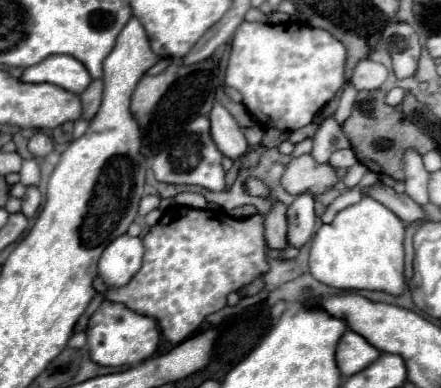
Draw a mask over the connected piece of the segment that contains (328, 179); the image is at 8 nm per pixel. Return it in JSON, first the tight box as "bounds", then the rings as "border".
{"bounds":[281,155,339,195],"border":[[[311,155],[293,157],[281,175],[281,185],[291,195],[299,195],[301,191],[317,191],[317,195],[321,195],[337,181],[339,177],[335,175],[333,167],[317,163]]]}

